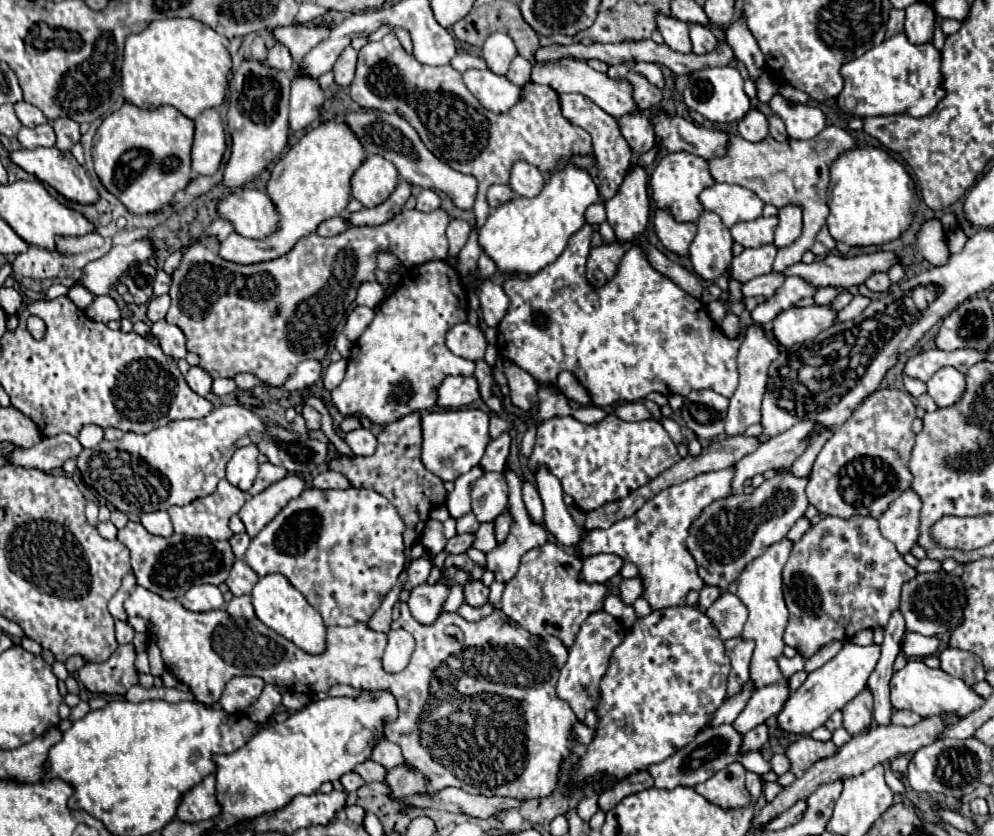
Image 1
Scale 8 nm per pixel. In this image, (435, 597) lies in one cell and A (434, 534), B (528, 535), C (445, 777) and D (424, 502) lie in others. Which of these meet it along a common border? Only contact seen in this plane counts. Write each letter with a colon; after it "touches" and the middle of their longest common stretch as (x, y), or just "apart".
A: apart
B: apart
C: touches (417, 619)
D: apart

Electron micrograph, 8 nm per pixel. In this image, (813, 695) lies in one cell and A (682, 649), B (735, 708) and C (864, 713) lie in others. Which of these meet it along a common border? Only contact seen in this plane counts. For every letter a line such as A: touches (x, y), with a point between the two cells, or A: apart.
A: apart
B: apart
C: touches (854, 697)

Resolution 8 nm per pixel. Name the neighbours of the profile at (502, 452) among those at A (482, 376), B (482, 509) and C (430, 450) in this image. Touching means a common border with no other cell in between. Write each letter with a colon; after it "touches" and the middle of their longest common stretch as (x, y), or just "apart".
A: apart
B: touches (494, 471)
C: touches (484, 452)

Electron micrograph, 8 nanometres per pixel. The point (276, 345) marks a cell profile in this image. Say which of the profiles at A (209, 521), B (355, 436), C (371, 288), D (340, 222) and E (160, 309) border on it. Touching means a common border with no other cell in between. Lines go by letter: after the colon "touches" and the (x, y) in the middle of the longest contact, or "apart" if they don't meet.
A: apart
B: apart
C: touches (360, 285)
D: touches (333, 235)
E: touches (169, 305)

